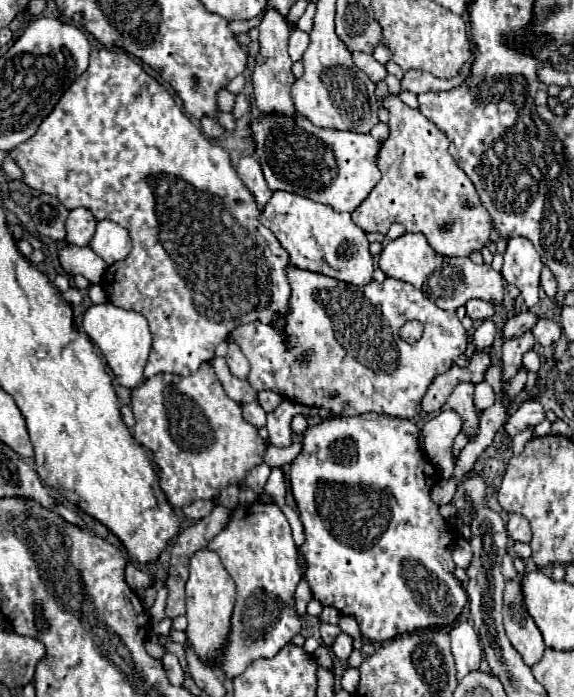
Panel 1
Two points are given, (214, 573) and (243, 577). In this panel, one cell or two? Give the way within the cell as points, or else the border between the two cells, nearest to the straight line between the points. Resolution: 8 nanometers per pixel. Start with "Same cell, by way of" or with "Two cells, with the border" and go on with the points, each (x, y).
Two cells, with the border (205, 548), (218, 554), (224, 569), (234, 580), (237, 589), (233, 616), (231, 616), (232, 630), (229, 645), (223, 655)

